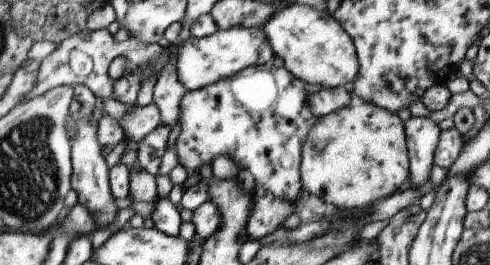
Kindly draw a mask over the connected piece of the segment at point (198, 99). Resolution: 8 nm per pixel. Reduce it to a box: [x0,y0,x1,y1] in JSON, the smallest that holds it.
[176,60,318,239]

